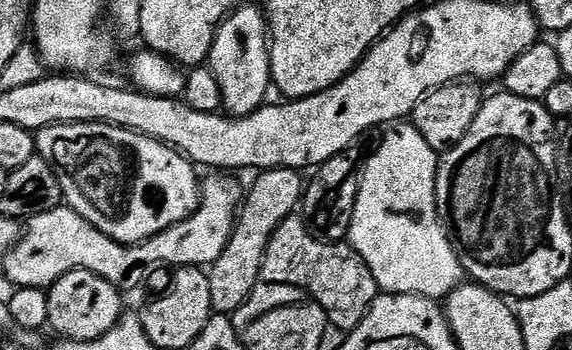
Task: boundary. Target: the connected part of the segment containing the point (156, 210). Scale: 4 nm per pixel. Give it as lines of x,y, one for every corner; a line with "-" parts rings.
81,122
71,126
49,126
36,134
36,154
54,169
60,180
65,205
88,220
101,234
122,246
136,246
147,242
168,228
192,217
200,201
199,171
193,162
171,146
154,138
125,130
119,126
105,126
102,122

